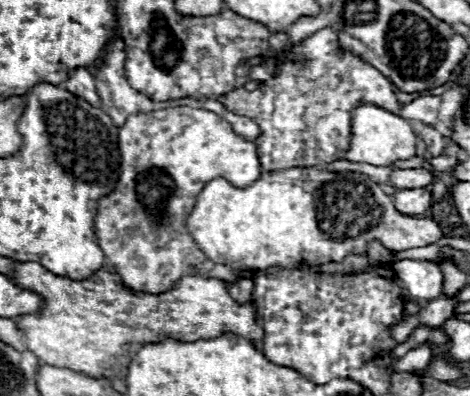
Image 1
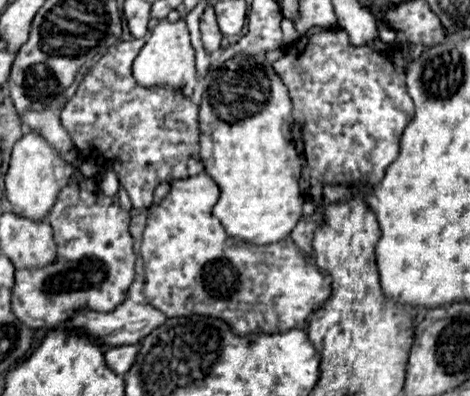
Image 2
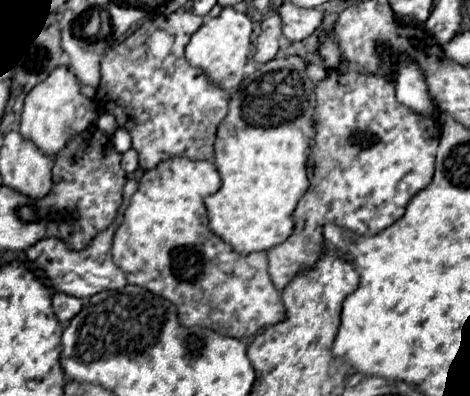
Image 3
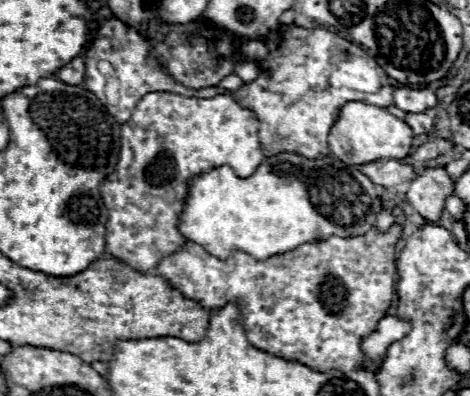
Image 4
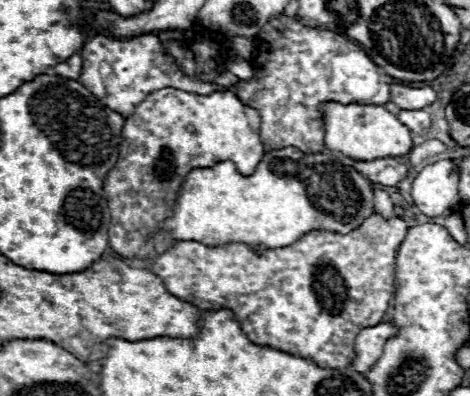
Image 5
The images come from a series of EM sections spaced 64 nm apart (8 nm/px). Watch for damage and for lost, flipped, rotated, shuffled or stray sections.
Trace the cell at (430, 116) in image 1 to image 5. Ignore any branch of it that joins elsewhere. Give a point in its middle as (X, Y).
(407, 98)

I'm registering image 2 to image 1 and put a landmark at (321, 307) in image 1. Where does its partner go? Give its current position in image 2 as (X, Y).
(341, 109)

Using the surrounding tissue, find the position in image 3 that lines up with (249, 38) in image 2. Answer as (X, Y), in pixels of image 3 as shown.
(307, 55)

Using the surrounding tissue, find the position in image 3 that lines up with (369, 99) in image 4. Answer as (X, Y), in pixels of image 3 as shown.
(187, 38)

